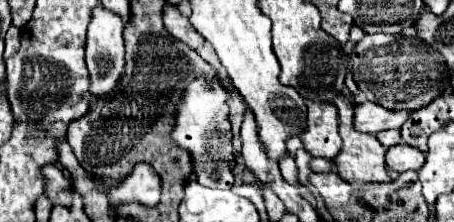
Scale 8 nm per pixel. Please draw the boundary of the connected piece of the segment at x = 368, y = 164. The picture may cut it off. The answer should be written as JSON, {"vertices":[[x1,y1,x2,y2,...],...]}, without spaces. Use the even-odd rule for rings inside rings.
{"vertices":[[340,92,334,98,334,106,338,108,338,116,340,116,340,138,342,138,342,150,340,154,334,158,334,164,338,168,338,174,352,182,352,184,364,184,364,182,388,182,388,172,386,172,386,164,384,164,384,154,386,148,378,142,376,136,372,134,364,134,358,132,354,128,354,108,356,102,352,98,352,94]]}

